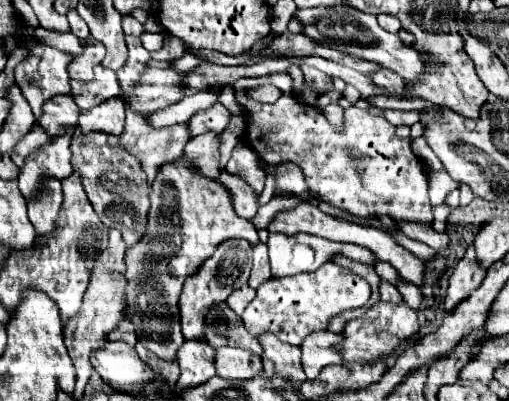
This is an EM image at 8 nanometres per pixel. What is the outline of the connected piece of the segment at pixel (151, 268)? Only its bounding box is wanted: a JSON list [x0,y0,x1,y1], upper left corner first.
[126,157,258,349]

